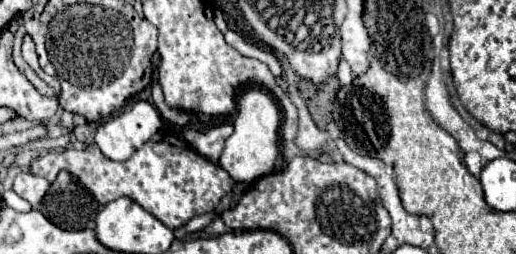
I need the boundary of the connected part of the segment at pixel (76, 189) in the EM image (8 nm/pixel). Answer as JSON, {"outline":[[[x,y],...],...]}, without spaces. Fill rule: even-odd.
{"outline":[[[62,170],[40,202],[40,212],[58,228],[86,230],[94,228],[98,204],[78,180]]]}

